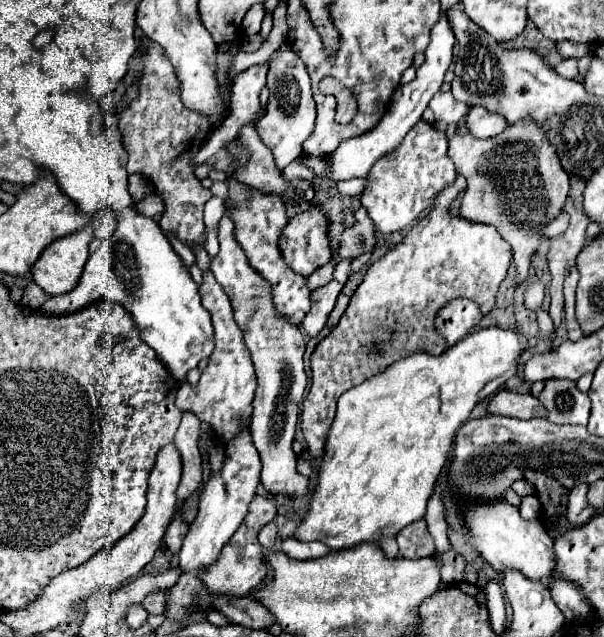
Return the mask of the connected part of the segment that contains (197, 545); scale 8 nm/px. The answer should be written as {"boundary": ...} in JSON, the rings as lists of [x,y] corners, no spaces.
{"boundary":[[[243,427],[227,445],[225,445],[225,459],[223,467],[219,473],[211,473],[209,479],[201,487],[201,497],[199,497],[199,513],[195,521],[191,523],[191,529],[183,541],[183,547],[179,551],[179,565],[183,567],[183,575],[175,587],[169,589],[169,603],[167,603],[167,619],[181,621],[191,611],[187,605],[195,601],[195,593],[203,589],[203,583],[199,581],[199,571],[207,565],[211,565],[219,553],[221,547],[231,539],[231,535],[237,531],[241,525],[243,517],[247,515],[247,507],[255,495],[255,489],[259,485],[259,473],[261,473],[261,463],[257,449],[253,447],[251,441],[251,431],[249,427]]]}

